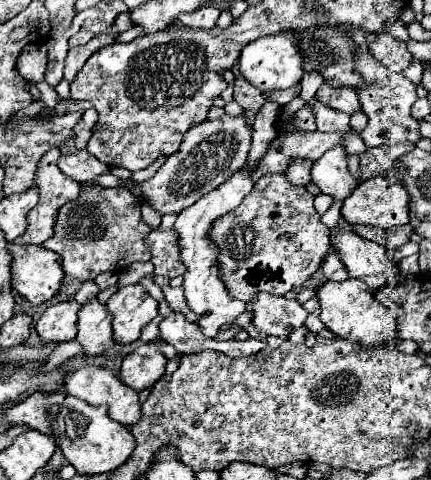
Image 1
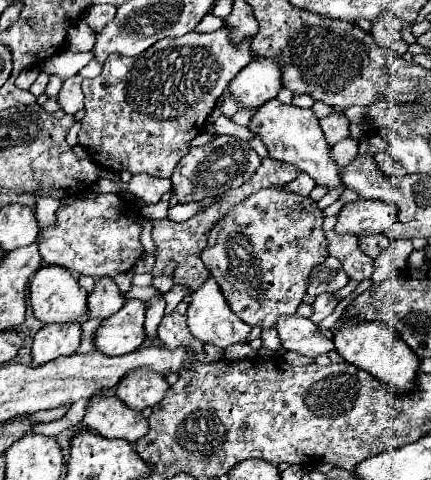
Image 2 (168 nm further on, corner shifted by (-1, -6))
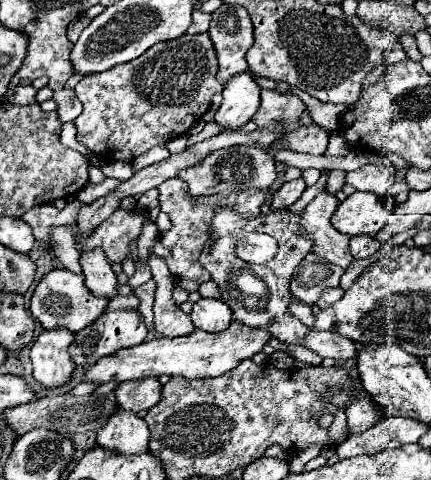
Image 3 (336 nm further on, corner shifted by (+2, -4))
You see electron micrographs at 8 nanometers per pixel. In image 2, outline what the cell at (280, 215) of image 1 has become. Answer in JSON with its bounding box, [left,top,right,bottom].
[201,187,327,327]

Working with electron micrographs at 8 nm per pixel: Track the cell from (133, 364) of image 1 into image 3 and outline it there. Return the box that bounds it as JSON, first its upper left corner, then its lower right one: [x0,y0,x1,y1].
[116,379,162,413]

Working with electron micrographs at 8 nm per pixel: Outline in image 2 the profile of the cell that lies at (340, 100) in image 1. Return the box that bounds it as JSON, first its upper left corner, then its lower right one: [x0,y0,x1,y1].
[321,109,349,147]

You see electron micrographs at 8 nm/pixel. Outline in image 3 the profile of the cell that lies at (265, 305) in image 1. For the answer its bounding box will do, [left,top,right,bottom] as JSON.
[304,329,358,359]

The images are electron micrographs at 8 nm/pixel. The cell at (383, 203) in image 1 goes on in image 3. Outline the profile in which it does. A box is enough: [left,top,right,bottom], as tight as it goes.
[332,191,390,237]

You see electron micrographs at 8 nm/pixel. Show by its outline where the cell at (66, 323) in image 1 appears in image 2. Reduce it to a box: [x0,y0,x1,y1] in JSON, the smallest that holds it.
[33,323,81,365]

